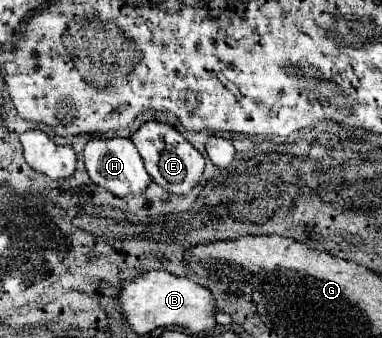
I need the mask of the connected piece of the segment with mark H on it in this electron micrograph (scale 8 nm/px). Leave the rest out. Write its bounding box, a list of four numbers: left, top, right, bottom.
[84,138,152,198]

